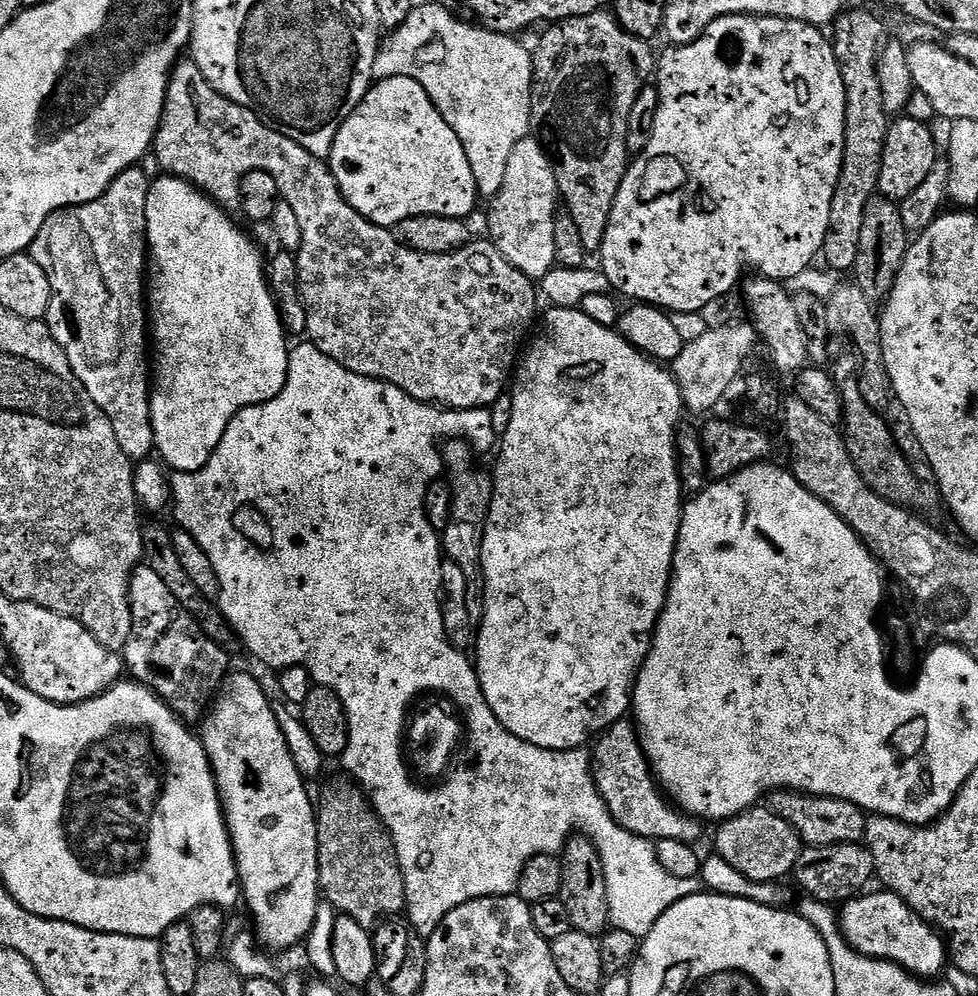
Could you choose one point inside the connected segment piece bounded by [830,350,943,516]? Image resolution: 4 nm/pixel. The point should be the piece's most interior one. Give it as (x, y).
(869, 441)

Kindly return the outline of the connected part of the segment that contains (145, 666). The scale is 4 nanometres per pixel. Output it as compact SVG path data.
M138 566L133 570L128 601L132 625L122 653L127 675L132 675L129 677L135 683L149 688L185 724L192 726L203 721L230 671L229 653L200 629L198 622L194 622L178 598L170 594L166 582L162 582L152 568Z

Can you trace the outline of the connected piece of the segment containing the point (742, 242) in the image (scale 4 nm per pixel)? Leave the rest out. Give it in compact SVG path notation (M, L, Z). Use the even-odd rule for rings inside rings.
M727 16L726 18L718 18L714 23L702 33L693 42L683 46L665 47L664 57L661 55L658 60L658 67L654 73L654 84L660 93L660 101L658 102L658 110L654 114L654 126L652 133L648 139L648 145L638 153L638 155L629 163L628 171L624 173L620 189L616 195L616 201L612 207L610 214L610 222L606 226L606 234L603 242L600 243L598 249L598 257L604 265L602 271L604 277L612 283L612 292L618 294L621 292L624 296L629 296L629 301L639 302L642 304L651 304L653 308L663 308L665 312L671 314L674 312L698 312L703 313L707 304L712 304L715 300L720 300L732 287L741 283L744 268L753 268L752 272L759 274L761 277L775 278L777 281L785 282L796 274L802 273L807 268L813 267L814 259L819 257L824 251L824 239L828 233L828 227L834 215L834 205L832 199L839 186L844 167L844 123L848 120L848 89L844 86L844 76L840 73L840 67L836 61L835 47L823 36L821 29L815 24L803 24L797 20L787 20L781 16ZM732 48L732 52L736 57L733 60L727 60L728 51Z

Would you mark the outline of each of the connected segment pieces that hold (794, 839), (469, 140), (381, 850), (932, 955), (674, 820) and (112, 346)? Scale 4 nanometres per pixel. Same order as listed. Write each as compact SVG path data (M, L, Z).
M771 807L748 808L742 814L723 821L716 832L715 851L722 859L744 875L758 883L783 881L795 869L802 851L800 835L785 820L778 818Z
M424 4L413 7L412 13L406 18L406 22L402 22L397 28L391 29L383 37L380 48L376 52L374 58L374 68L372 75L376 80L385 80L386 78L398 78L405 76L406 78L414 78L414 82L418 82L422 86L422 90L426 90L426 94L431 98L434 106L442 114L442 118L450 126L450 130L454 130L454 134L458 134L458 138L462 142L462 146L466 150L466 158L472 167L474 174L474 182L476 183L477 193L481 197L491 198L502 186L502 178L506 176L506 162L510 162L510 150L514 150L514 146L518 142L529 139L530 133L533 131L532 123L532 58L533 53L528 52L519 44L517 37L512 34L502 32L489 32L483 26L477 26L475 23L462 24L455 20L438 4Z
M348 778L343 779L326 785L320 792L320 800L318 796L316 825L320 843L320 891L323 899L332 904L339 915L354 918L361 926L372 930L381 922L399 917L396 915L405 911L408 899L404 875L392 844L392 835L377 818L371 800L359 784Z
M887 890L879 891L861 894L843 905L838 919L844 939L862 955L872 956L875 960L889 960L913 976L939 977L936 975L943 970L944 963L947 965L950 960L945 937L919 916L902 897Z
M628 718L619 720L595 744L596 749L590 752L592 777L614 822L630 830L630 834L653 842L677 839L680 843L695 845L695 840L700 836L701 821L681 812L662 791L656 777L652 775L648 759L644 757L635 723Z
M140 166L127 168L118 174L94 202L59 208L50 214L30 249L34 262L46 270L55 303L65 308L64 316L58 317L57 325L52 328L52 337L64 348L72 373L79 378L92 401L110 418L118 446L122 446L133 462L149 459L156 442L150 399L150 328L146 323L146 198L150 176L142 169Z

